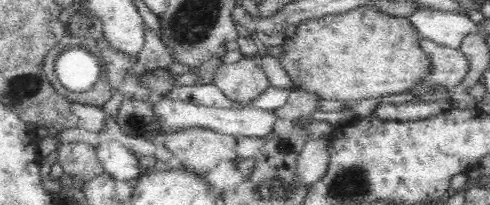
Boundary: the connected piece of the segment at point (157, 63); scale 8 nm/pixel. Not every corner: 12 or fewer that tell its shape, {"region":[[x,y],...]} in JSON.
{"region":[[144,25],[144,46],[129,73],[144,73],[175,62],[161,37]]}

